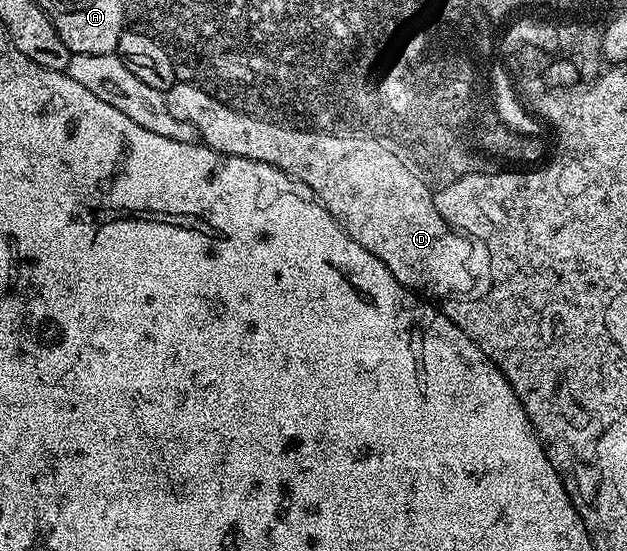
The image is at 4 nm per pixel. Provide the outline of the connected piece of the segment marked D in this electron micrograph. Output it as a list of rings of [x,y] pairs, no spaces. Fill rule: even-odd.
[[[172,86],[164,94],[164,99],[166,108],[170,108],[170,116],[186,120],[186,124],[194,124],[194,128],[198,128],[203,145],[217,150],[219,154],[270,164],[302,185],[309,186],[317,202],[324,205],[338,225],[354,241],[362,244],[366,252],[378,256],[394,280],[401,282],[406,289],[425,299],[437,300],[471,288],[473,239],[452,229],[446,220],[442,220],[424,181],[412,174],[404,160],[394,152],[387,148],[380,150],[376,142],[356,142],[356,138],[324,138],[322,131],[319,134],[292,134],[292,130],[280,130],[280,126],[264,126],[264,122],[252,122],[252,118],[240,118],[240,114],[232,114],[232,110],[224,110],[224,106],[216,106],[212,98],[204,98],[204,94],[200,94],[200,90],[192,90],[192,86]]]

